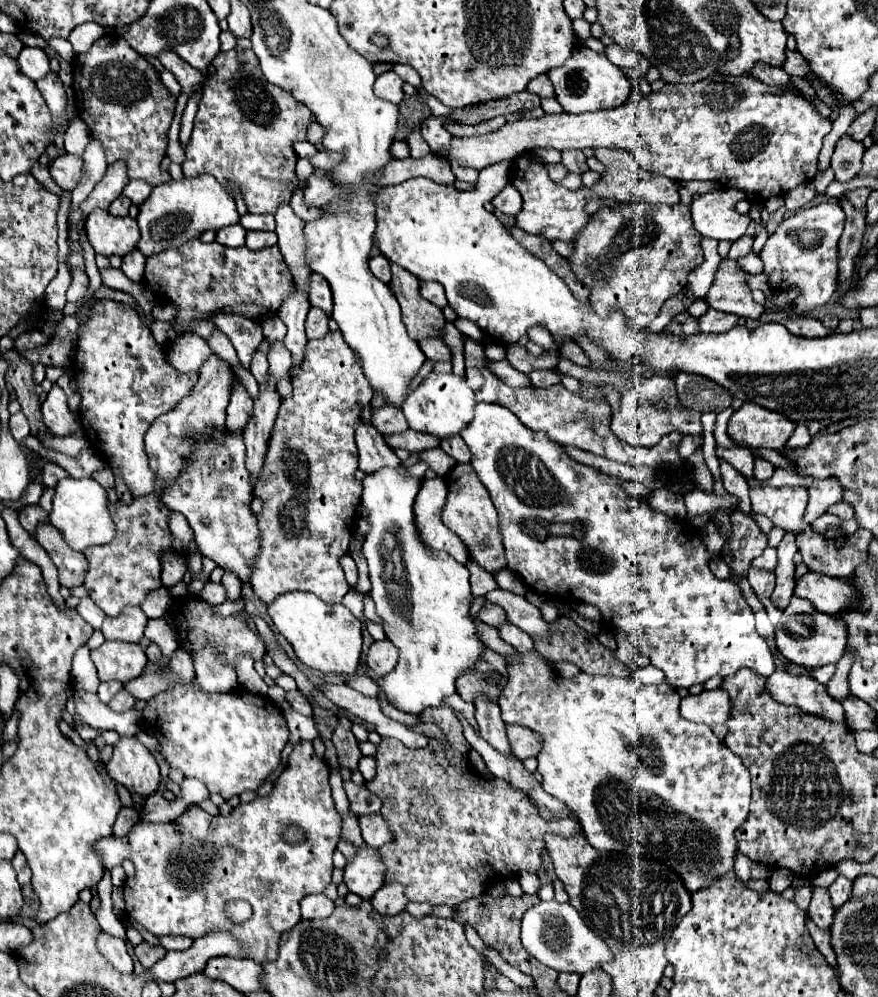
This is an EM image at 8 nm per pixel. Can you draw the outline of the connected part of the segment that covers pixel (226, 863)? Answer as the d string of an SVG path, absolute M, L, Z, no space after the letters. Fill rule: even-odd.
M299 742L293 750L293 754L289 756L289 764L285 768L285 772L275 780L275 786L271 790L269 796L257 796L253 802L249 804L239 804L229 816L211 816L207 814L201 806L197 804L191 804L175 822L169 822L169 824L151 824L151 822L137 822L131 830L131 834L123 836L123 838L117 838L117 836L111 836L107 840L107 846L105 846L105 856L107 856L107 862L111 864L119 864L121 860L129 858L133 860L135 864L135 876L133 878L127 878L125 884L123 884L123 900L125 900L125 912L129 916L129 920L141 924L147 932L155 934L155 936L169 936L169 934L179 934L179 936L189 936L189 938L199 938L203 934L209 934L209 932L217 932L217 930L229 930L233 932L245 946L249 946L249 958L253 958L255 962L267 962L267 960L275 960L277 958L277 942L279 942L279 936L285 932L285 930L291 930L299 920L301 920L301 912L299 912L299 902L307 896L307 894L319 894L325 890L325 886L331 882L331 870L333 870L333 862L331 862L331 854L337 846L337 840L341 836L341 816L339 812L335 810L335 802L331 798L331 788L329 788L329 766L319 760L313 752L313 746L311 742ZM285 824L297 824L305 830L305 836L307 840L303 844L287 844L283 838L281 838L281 830ZM229 900L245 900L251 904L253 908L253 916L243 922L243 924L235 924L229 920L227 912L225 912L225 904Z

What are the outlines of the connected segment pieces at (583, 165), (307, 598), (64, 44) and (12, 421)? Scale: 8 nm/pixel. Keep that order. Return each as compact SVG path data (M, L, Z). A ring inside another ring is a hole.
M563 150L561 154L563 154L563 160L561 160L561 162L567 166L569 172L583 174L583 172L589 170L587 158L585 158L585 154L583 154L581 150Z
M287 592L267 606L277 630L291 642L297 658L321 672L355 674L361 656L361 622L343 604L325 604L309 592Z
M53 38L53 40L49 40L49 44L59 52L59 56L65 60L65 62L75 62L75 50L73 50L73 46L71 46L71 42L69 40L61 40L61 38Z
M23 412L11 414L11 418L9 418L9 426L11 426L13 436L15 436L19 442L21 442L21 440L25 440L25 438L31 434L29 422L27 422L27 418L25 418L25 414L23 414Z

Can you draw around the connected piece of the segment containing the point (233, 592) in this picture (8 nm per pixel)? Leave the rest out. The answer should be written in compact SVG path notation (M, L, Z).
M224 570L223 582L221 582L225 588L227 588L227 594L229 594L229 600L237 600L241 596L241 580L237 578L235 572Z

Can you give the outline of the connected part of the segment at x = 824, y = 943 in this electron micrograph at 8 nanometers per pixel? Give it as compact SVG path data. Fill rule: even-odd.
M807 920L807 930L809 930L809 934L813 936L813 940L815 940L817 948L821 950L821 954L823 954L825 958L829 958L827 962L831 962L831 966L835 968L835 952L833 952L831 942L829 942L829 932L823 930L823 928L819 928L819 926L813 926L811 920Z

